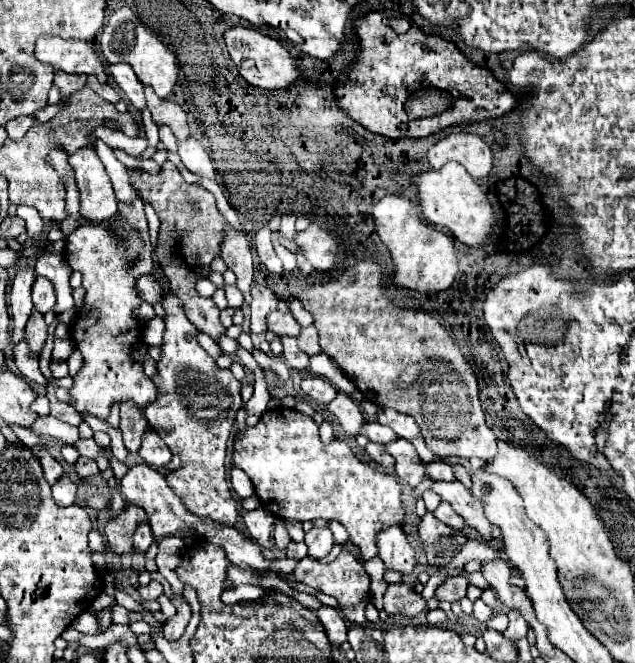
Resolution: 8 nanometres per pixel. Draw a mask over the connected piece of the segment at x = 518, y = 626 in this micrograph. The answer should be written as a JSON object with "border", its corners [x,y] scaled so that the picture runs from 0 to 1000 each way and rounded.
{"border":[[[802,922],[798,928],[802,928],[802,946],[798,946],[798,952],[792,958],[798,964],[805,964],[805,967],[814,967],[814,964],[827,961],[830,958],[830,949],[833,949],[830,937],[814,922]]]}

